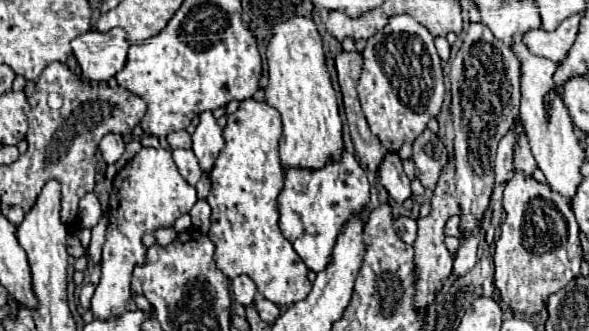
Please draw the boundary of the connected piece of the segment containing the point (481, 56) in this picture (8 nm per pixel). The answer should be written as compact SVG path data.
M471 24L457 56L451 62L451 110L453 110L453 128L455 128L455 182L457 198L461 206L461 234L469 234L477 218L489 208L489 198L493 192L493 160L499 140L509 132L513 120L519 116L519 60L513 50L503 46L483 24Z

